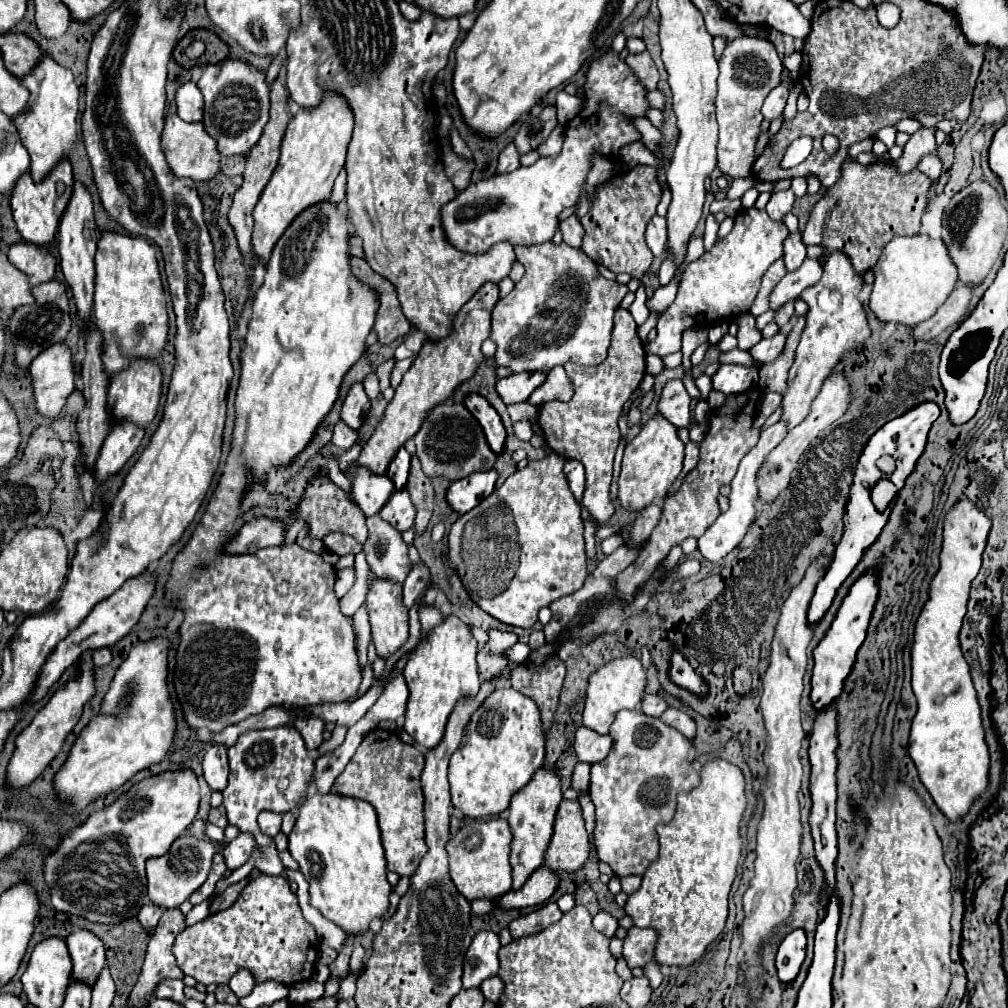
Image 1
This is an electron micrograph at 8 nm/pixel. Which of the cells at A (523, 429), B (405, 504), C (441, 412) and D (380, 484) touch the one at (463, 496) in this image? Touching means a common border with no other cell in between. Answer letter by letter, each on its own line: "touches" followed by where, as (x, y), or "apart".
A: apart
B: apart
C: touches (472, 473)
D: apart

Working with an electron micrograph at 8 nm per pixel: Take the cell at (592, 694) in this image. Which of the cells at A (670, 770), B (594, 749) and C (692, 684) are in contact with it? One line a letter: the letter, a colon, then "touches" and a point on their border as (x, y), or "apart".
A: touches (617, 713)
B: touches (594, 730)
C: apart

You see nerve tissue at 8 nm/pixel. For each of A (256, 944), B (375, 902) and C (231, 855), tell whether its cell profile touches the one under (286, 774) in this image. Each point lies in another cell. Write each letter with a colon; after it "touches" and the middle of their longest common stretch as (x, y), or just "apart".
A: touches (271, 875)
B: touches (302, 802)
C: touches (251, 851)

